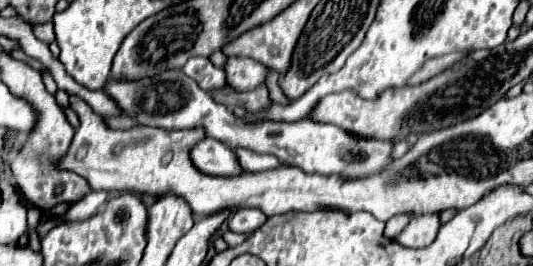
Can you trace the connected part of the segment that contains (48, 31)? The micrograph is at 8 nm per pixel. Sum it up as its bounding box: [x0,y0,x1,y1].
[31,21,55,43]

